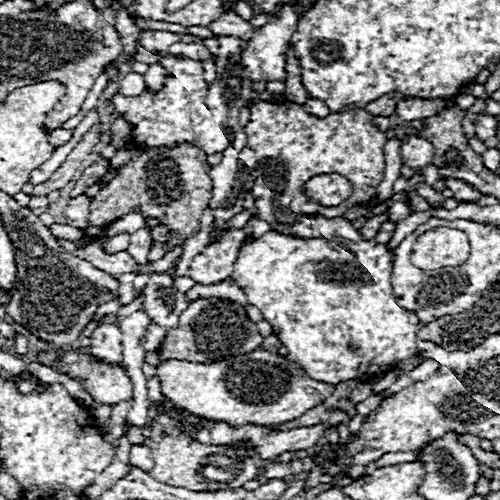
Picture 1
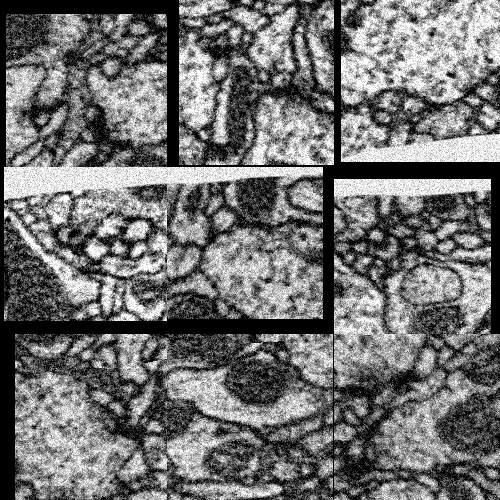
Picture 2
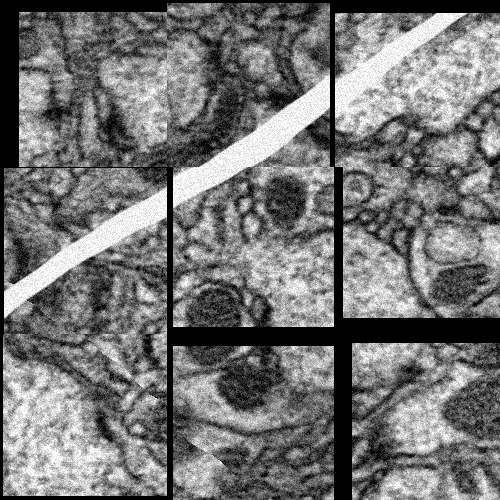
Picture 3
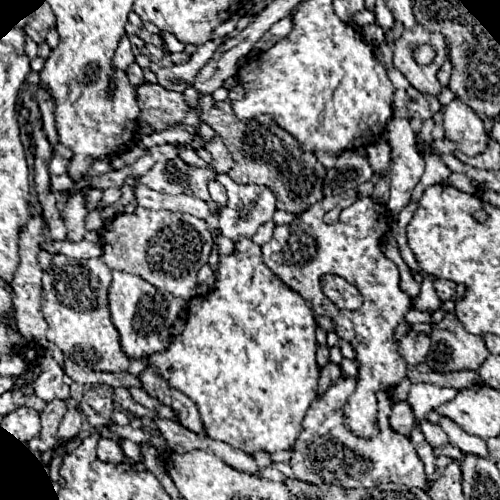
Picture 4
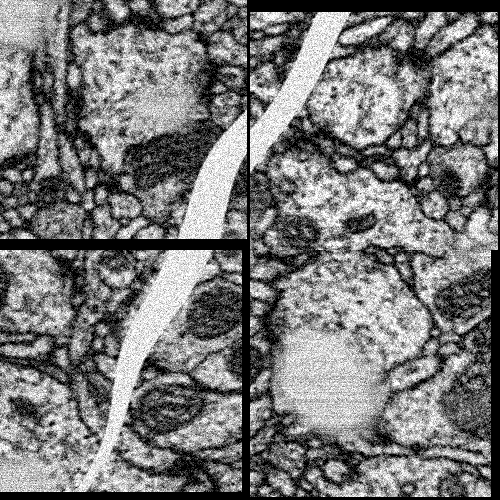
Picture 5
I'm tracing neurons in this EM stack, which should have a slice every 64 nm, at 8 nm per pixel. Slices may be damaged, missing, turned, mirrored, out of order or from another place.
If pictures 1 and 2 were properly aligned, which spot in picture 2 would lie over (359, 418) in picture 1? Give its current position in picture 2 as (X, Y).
(362, 429)

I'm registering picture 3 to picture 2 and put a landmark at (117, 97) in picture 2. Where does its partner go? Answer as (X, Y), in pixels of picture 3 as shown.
(133, 94)

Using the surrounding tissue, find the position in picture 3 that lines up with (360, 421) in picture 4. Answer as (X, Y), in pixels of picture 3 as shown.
(451, 245)

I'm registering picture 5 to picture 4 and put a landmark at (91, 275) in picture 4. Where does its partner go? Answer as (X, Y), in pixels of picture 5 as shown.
(168, 389)

